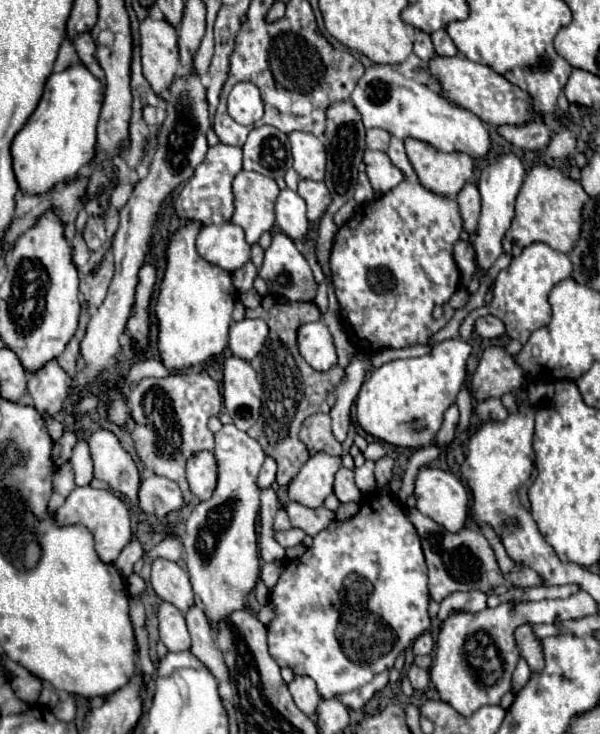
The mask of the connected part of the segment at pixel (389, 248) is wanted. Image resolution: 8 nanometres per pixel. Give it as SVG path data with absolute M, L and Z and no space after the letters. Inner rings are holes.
M402 181L380 199L366 203L350 223L338 229L330 255L330 269L336 299L340 301L342 323L358 349L364 353L376 353L382 349L426 345L430 337L452 319L454 309L448 301L460 283L460 271L452 257L452 247L460 239L460 231L462 217L456 199L436 195L412 181ZM436 305L444 307L440 319L432 315Z

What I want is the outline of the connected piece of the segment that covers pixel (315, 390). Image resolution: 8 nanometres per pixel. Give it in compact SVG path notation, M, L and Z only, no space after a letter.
M266 295L258 309L248 309L246 313L246 317L264 319L270 327L270 335L268 335L268 343L264 345L264 351L260 351L260 355L252 361L252 367L258 371L258 379L264 387L264 395L262 395L264 407L258 423L248 429L248 435L260 443L266 455L276 459L278 463L276 481L280 485L288 485L296 477L298 469L310 457L306 445L298 437L304 419L314 413L330 413L326 395L344 377L344 369L340 365L334 365L328 371L316 371L298 353L296 347L298 327L308 321L318 321L320 315L322 313L316 307L316 303L312 301L288 303L288 299L280 299L280 295Z

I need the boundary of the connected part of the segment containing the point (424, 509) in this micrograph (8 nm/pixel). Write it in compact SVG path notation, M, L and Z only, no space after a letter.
M424 467L418 473L416 479L416 509L424 515L428 515L430 519L434 519L438 525L442 525L446 531L450 533L458 533L464 529L466 521L468 521L468 509L470 509L470 495L468 489L464 487L464 483L460 481L460 477L456 477L454 473L436 469L436 467Z

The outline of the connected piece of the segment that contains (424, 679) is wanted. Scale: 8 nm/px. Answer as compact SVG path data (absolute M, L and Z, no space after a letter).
M410 665L410 669L408 669L408 679L410 679L410 683L412 683L414 689L422 691L422 689L426 689L426 685L428 685L428 681L430 681L430 675L428 675L426 669L420 669L420 667L416 667L416 665Z

